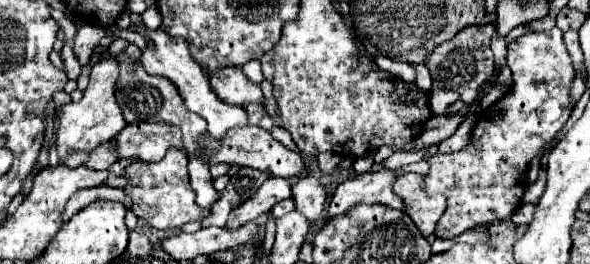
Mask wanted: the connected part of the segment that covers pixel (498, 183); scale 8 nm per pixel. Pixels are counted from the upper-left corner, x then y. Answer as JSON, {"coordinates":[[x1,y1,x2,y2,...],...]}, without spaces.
{"coordinates":[[558,27,544,33,526,33,512,41,506,63,512,69,514,87,480,113,468,145,458,153,436,153,428,159,430,171,422,179,422,189,426,189,426,195,442,193,446,197,446,211,436,225,436,237,440,239,454,239,478,225,510,219,522,205,530,161,546,143,554,141,572,113,570,83,574,81,574,67]]}

